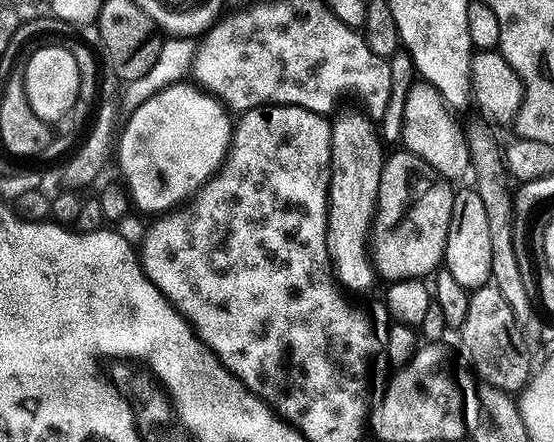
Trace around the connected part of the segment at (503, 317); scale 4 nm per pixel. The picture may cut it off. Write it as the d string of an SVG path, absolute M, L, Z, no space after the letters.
M485 284L470 294L465 321L457 336L463 340L463 349L467 352L479 381L512 395L522 394L532 378L529 373L529 358L521 343L512 308L495 284Z

